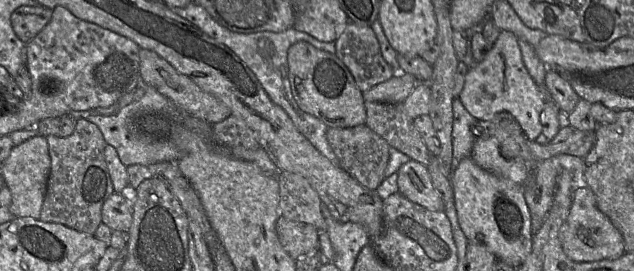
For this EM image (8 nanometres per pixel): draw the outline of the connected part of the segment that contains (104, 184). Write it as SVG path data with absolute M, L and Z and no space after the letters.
M86 119L76 121L74 132L68 137L47 136L50 155L50 172L46 185L39 220L44 222L60 223L78 232L93 235L102 223L101 210L103 203L114 193L104 149L107 145L99 128Z

